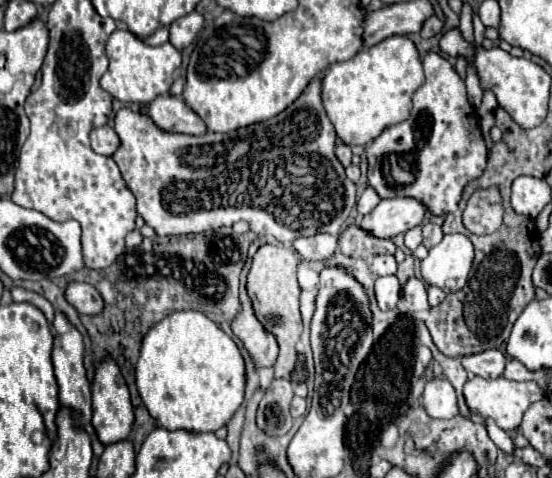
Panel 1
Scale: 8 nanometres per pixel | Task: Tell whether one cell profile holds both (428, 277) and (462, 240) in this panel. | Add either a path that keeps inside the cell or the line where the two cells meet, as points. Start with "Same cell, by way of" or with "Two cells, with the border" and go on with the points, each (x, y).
Same cell, by way of (446, 259)

